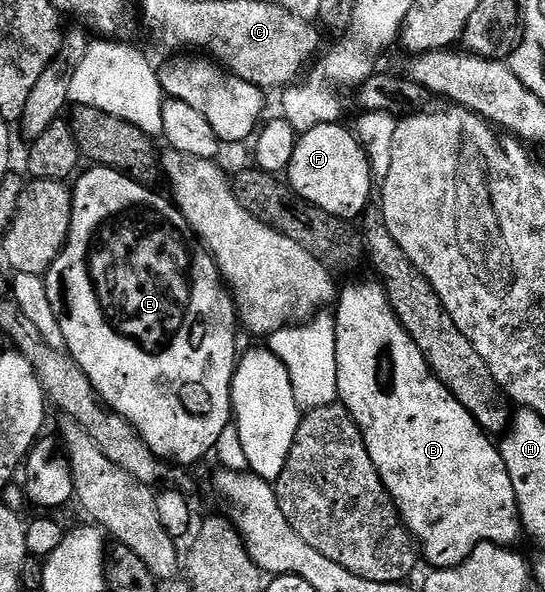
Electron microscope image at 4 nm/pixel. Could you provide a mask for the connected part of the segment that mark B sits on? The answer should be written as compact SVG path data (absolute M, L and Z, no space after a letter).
M376 280L373 281L357 281L354 285L347 286L346 289L344 286L335 302L335 320L337 322L335 355L337 356L337 395L340 404L345 406L349 416L361 428L361 434L367 443L367 451L371 455L371 463L375 463L387 491L393 496L394 503L397 504L397 510L401 512L401 517L405 520L405 526L413 534L424 560L426 557L433 569L449 569L453 565L463 563L471 555L471 551L475 551L475 547L479 547L485 541L489 541L493 545L512 546L513 540L519 535L522 536L523 526L515 499L515 487L511 483L511 475L501 458L500 448L495 444L495 441L493 445L492 439L485 434L488 432L482 425L475 423L475 419L467 411L467 407L463 407L463 403L459 403L459 399L455 399L455 395L451 395L448 387L429 370L427 359L419 351L419 347L415 347L411 335L407 335L407 331L393 314L385 286Z

